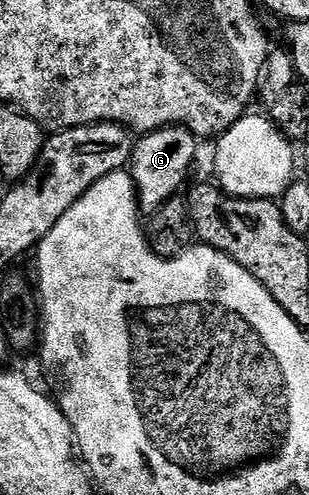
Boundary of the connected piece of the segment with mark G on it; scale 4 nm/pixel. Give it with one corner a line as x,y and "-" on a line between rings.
165,125
151,133
141,134
134,142
130,156
128,172
134,181
134,190
138,193
138,207
143,214
149,215
168,199
179,196
182,184
194,165
194,156
198,153
199,138
186,125

